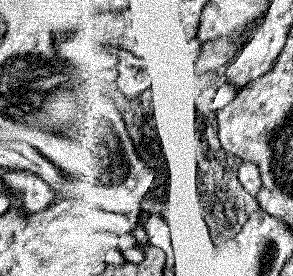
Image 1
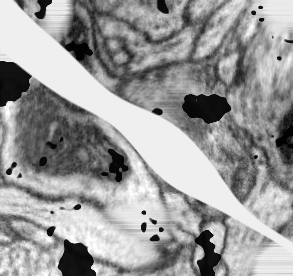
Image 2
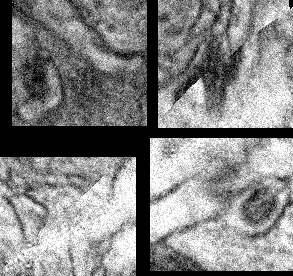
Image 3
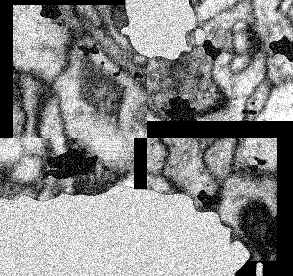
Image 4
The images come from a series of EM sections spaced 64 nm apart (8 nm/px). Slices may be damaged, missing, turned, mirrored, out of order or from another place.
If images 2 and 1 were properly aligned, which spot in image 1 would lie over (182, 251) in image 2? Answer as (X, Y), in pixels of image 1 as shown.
(153, 269)

